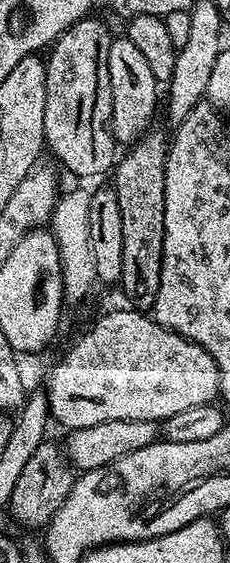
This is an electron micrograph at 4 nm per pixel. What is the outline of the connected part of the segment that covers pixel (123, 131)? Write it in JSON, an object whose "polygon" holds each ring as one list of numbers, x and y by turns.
{"polygon":[[125,34,111,39,108,46,108,78,112,86,112,114,110,115,110,131,119,145,129,146,151,127,154,111,159,111,158,88,160,81,152,74,148,62,141,56,140,50]]}

